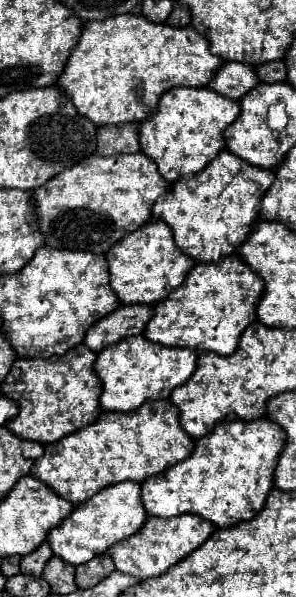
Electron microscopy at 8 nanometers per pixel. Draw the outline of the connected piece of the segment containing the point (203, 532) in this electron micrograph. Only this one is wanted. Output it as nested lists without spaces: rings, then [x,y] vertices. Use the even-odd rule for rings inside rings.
[[[178,515],[178,517],[148,517],[142,529],[134,535],[130,535],[126,541],[114,543],[108,553],[116,565],[118,571],[138,577],[138,579],[148,579],[162,575],[168,567],[176,565],[178,559],[186,557],[192,553],[202,541],[214,531],[214,525],[210,521],[202,521],[202,517],[194,515]]]

